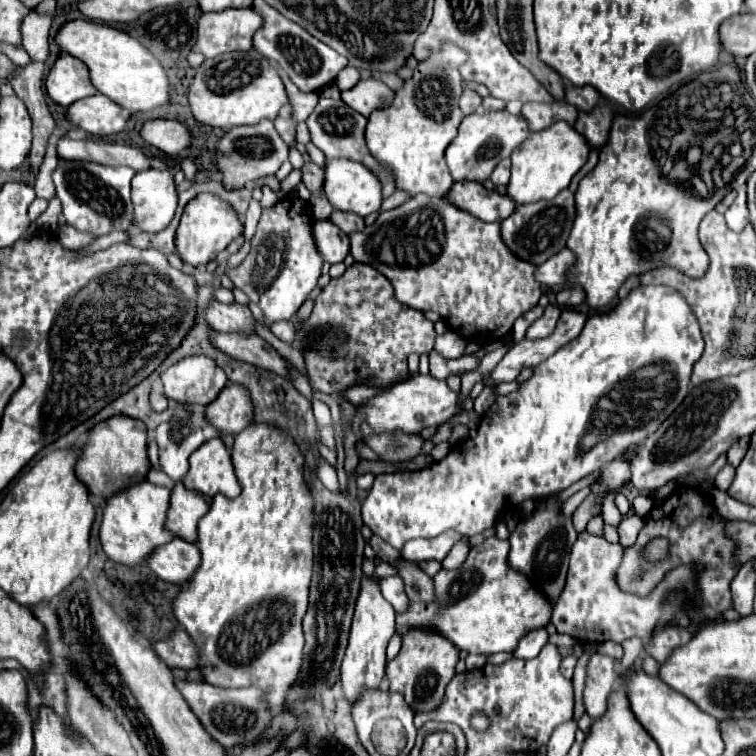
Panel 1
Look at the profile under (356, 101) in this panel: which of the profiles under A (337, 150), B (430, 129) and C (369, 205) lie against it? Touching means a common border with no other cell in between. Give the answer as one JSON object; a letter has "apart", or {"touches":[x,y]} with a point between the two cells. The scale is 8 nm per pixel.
{"A":{"touches":[353,108]},"B":{"touches":[383,108]},"C":"apart"}

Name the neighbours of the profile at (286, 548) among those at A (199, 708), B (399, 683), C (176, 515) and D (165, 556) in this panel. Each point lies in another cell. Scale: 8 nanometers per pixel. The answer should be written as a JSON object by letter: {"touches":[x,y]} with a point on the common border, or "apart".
{"A":{"touches":[241,687]},"B":"apart","C":{"touches":[201,518]},"D":{"touches":[197,565]}}

